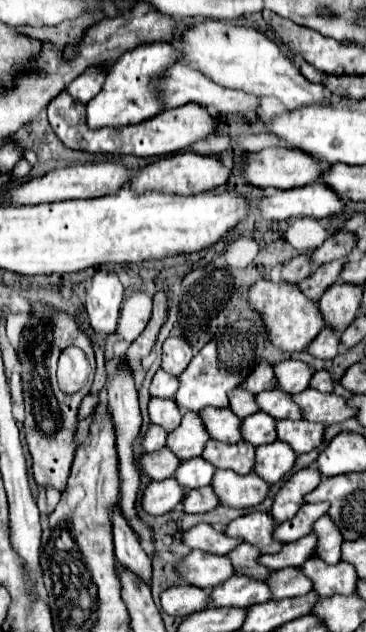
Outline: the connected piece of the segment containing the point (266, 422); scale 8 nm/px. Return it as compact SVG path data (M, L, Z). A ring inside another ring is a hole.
M265 412L251 414L249 418L245 418L245 422L241 422L241 436L253 446L271 444L277 440L275 420Z

